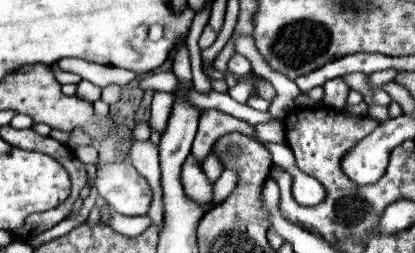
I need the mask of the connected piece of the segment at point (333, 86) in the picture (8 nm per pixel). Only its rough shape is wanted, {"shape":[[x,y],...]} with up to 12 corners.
{"shape":[[330,79],[324,87],[324,105],[346,107],[350,89],[342,79]]}

